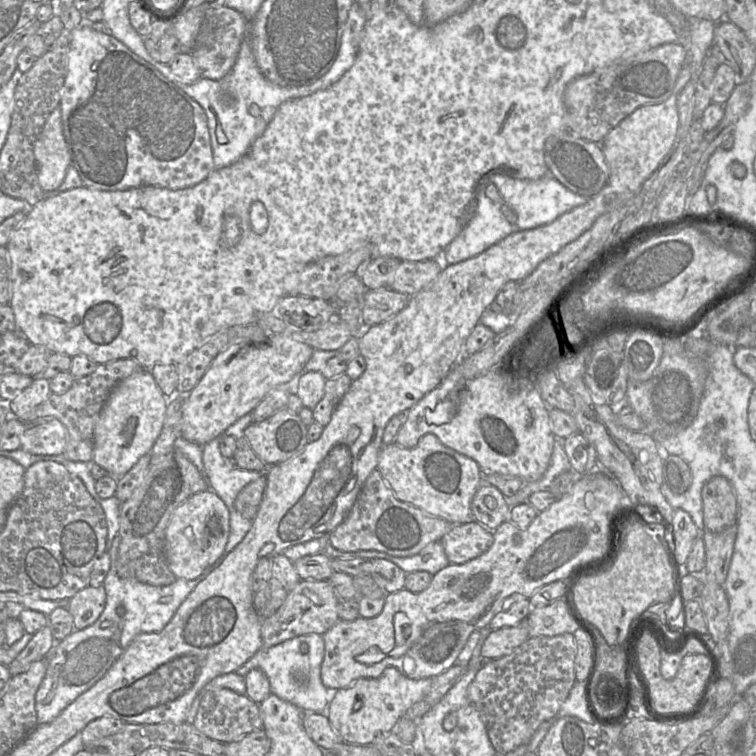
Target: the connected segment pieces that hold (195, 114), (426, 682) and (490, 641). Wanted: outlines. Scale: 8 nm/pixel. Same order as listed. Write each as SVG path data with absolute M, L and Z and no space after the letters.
M84 23L70 32L67 58L67 75L60 100L62 128L71 156L71 164L77 170L83 186L96 190L116 191L139 186L157 186L182 189L203 181L213 170L213 155L207 117L204 109L187 95L177 84L167 79L152 64L135 54L111 34L96 31L89 23Z
M390 666L378 678L359 678L349 687L332 691L334 695L326 715L342 741L370 745L378 736L393 731L406 711L429 692L431 682L431 678L410 679Z
M527 619L512 627L492 630L486 638L481 656L484 660L493 660L508 655L529 638Z

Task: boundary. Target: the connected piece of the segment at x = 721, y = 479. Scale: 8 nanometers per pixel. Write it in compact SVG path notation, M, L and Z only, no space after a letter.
M713 476L704 484L702 502L706 529L719 533L737 523L737 498L724 476Z

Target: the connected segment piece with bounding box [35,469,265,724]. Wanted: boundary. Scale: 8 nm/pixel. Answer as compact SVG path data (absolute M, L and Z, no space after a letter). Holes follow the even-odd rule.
M236 469L224 473L219 476L220 478L217 478L215 474L207 476L209 489L222 499L229 510L230 529L228 541L221 556L196 579L176 578L170 585L153 586L137 580L120 578L117 575L116 563L110 563L109 571L103 582L106 606L99 618L94 624L82 630L74 629L64 640L56 642L44 658L47 669L35 695L37 724L45 724L54 720L77 697L94 686L124 653L136 635L160 632L169 623L187 596L221 564L250 530L252 520L246 519L235 509L234 501L243 487L257 480L261 475L265 474ZM118 605L125 607L123 616L118 616L116 612Z

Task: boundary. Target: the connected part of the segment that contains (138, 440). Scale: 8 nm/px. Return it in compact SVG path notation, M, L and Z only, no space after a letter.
M140 369L120 381L109 394L94 427L94 448L92 462L108 472L108 476L120 478L145 454L150 453L163 427L166 397L157 385L149 369Z

